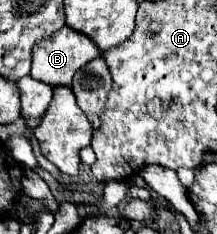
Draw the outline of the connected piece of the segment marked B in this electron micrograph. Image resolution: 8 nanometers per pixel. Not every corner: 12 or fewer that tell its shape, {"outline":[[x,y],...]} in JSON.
{"outline":[[62,27],[36,45],[30,75],[70,85],[100,49],[88,35]]}

